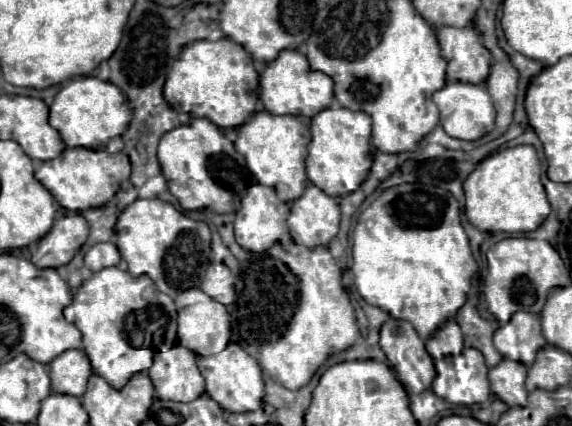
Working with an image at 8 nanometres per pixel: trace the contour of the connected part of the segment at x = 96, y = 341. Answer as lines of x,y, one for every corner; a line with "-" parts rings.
119,267
101,269
87,279
63,314
67,322
77,325
83,333
83,351
89,355
93,371
113,389
121,389
135,373
149,369
153,351
167,351
177,343
173,299
157,291
151,281
135,279

